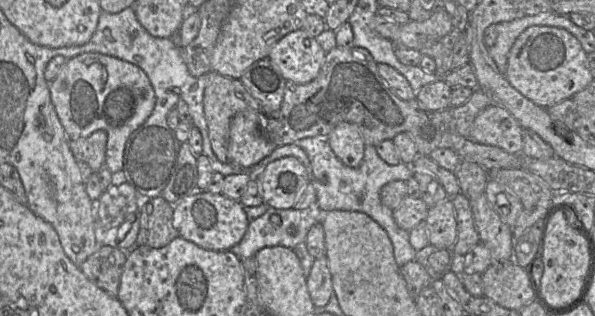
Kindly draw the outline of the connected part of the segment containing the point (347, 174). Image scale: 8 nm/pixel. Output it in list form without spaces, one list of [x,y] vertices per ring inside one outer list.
[[[308,137],[295,142],[307,154],[311,164],[310,183],[316,190],[316,203],[323,211],[353,211],[368,215],[388,234],[394,251],[394,258],[399,267],[414,261],[417,250],[409,242],[409,234],[401,229],[393,218],[392,209],[382,204],[381,188],[394,180],[407,181],[413,172],[405,163],[389,165],[378,155],[375,146],[368,145],[358,167],[343,164],[331,149],[327,137]]]

